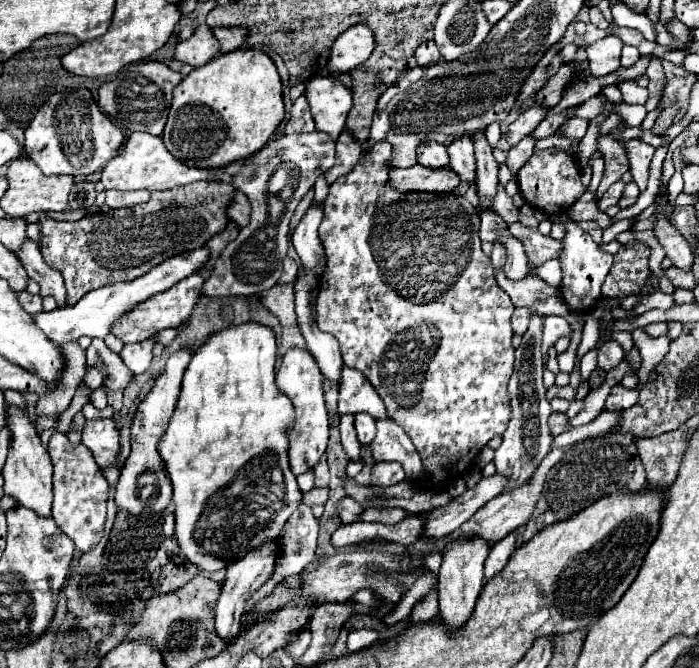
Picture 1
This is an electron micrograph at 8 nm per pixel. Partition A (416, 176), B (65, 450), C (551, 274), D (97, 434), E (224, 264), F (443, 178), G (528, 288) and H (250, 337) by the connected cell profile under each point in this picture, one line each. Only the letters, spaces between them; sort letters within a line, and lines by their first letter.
A F
B
C
D
E
G
H

